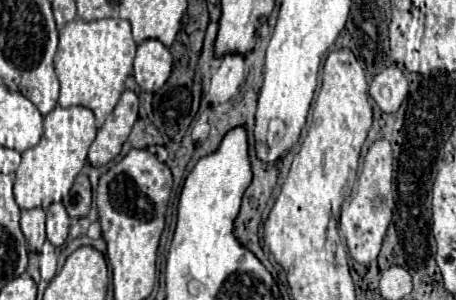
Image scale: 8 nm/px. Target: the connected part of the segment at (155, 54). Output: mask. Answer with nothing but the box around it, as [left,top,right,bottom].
[134,38,172,92]

